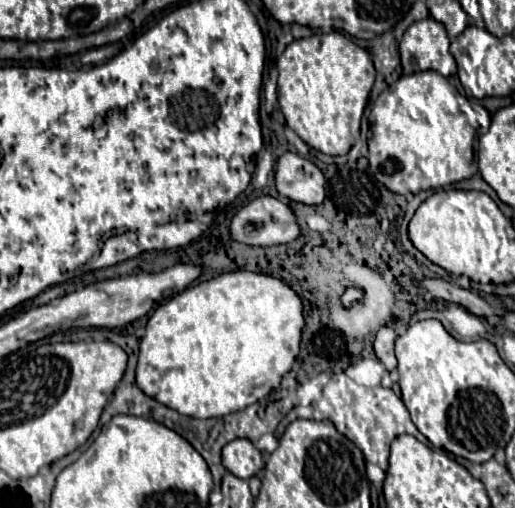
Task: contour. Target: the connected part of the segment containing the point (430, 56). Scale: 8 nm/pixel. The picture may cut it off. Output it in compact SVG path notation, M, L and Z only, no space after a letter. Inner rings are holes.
M433 17L415 21L399 43L403 73L411 75L417 71L433 69L443 77L457 71L455 59L449 51L449 37L441 23Z

